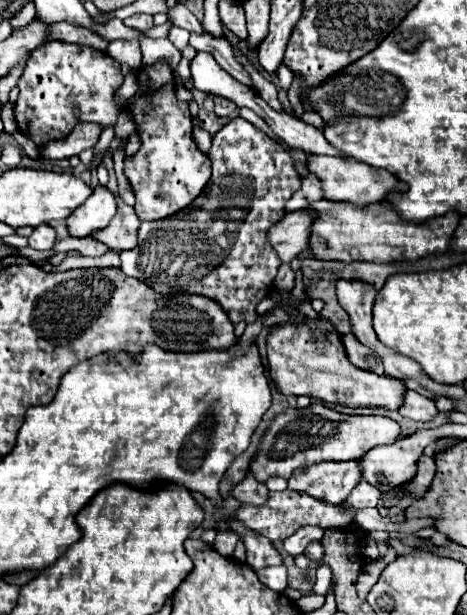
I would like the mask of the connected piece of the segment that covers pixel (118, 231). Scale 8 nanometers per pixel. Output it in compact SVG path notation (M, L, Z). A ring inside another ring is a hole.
M114 167L111 174L109 174L109 181L106 186L116 197L117 214L113 216L111 224L105 230L95 232L93 238L107 244L111 250L123 252L123 250L129 250L129 248L133 248L137 244L137 230L139 230L141 220L137 218L135 210L131 206L127 206L120 198Z

